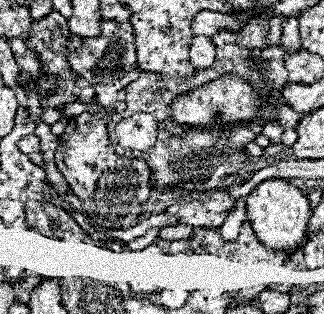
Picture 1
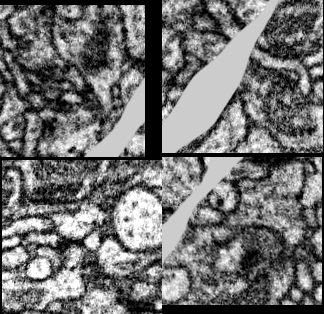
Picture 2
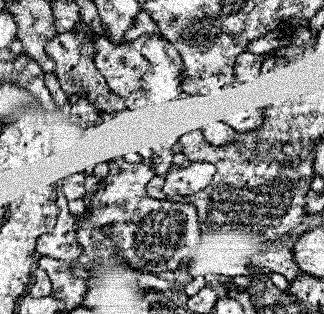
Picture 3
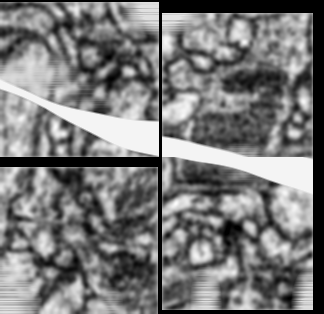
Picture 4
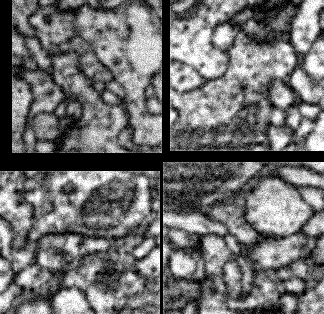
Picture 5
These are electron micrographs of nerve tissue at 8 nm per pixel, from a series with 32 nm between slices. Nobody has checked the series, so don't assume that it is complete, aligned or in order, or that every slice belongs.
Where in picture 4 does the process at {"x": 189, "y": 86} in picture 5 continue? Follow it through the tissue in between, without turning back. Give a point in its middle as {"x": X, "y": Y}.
{"x": 204, "y": 63}

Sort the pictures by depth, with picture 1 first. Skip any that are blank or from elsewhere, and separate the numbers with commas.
1, 2, 4, 3, 5

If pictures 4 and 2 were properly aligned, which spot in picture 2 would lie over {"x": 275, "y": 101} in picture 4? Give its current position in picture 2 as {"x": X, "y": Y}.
{"x": 272, "y": 275}

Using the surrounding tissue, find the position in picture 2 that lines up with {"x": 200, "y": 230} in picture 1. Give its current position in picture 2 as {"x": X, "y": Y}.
{"x": 64, "y": 237}

